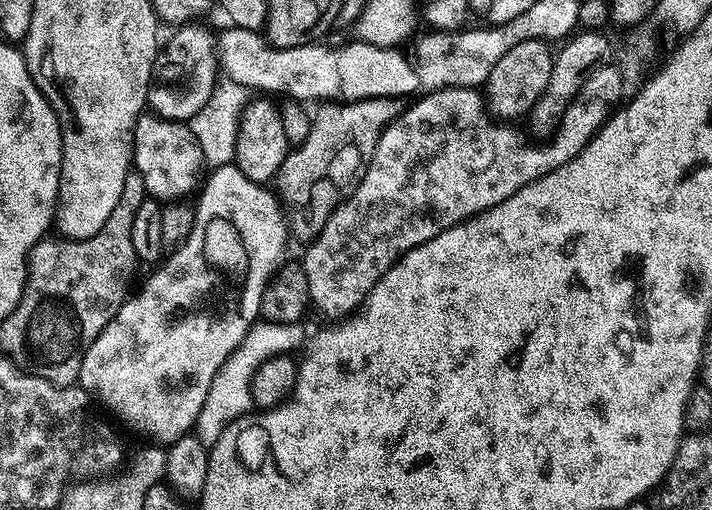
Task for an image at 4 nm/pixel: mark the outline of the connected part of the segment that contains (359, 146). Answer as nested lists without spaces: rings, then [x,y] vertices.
[[[383,96],[351,102],[324,102],[317,108],[320,109],[311,113],[312,129],[306,140],[289,151],[274,177],[274,191],[286,213],[288,231],[303,242],[318,238],[342,197],[347,198],[362,182],[380,136],[400,115],[402,104],[399,99]]]

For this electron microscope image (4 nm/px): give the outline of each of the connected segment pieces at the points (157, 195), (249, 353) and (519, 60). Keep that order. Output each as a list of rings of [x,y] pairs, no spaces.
[[[142,114],[134,126],[132,146],[134,171],[142,178],[145,193],[151,199],[157,202],[180,202],[201,187],[206,163],[202,147],[187,123],[164,120],[155,114]]]
[[[258,320],[252,324],[250,331],[238,344],[230,357],[219,367],[218,373],[214,374],[214,379],[207,390],[206,402],[203,403],[202,410],[196,419],[195,431],[200,437],[204,448],[211,449],[214,443],[218,442],[222,431],[232,421],[236,421],[240,416],[247,415],[253,407],[252,402],[252,376],[256,373],[256,368],[270,357],[285,355],[299,351],[307,341],[306,324],[296,321],[290,324],[270,323],[265,320]]]
[[[531,40],[518,42],[505,56],[490,70],[490,78],[482,86],[482,95],[486,107],[493,117],[500,122],[516,122],[519,116],[527,117],[533,106],[542,98],[546,86],[550,82],[554,52],[545,41]]]

